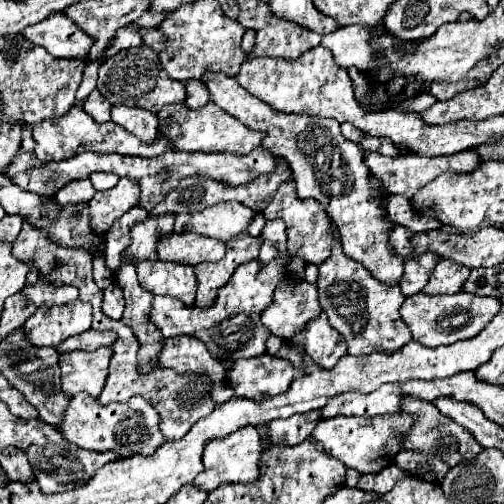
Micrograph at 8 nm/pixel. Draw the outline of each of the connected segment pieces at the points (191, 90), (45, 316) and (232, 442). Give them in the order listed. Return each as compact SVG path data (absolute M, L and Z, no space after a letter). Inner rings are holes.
M187 81L185 87L187 87L187 103L185 103L187 107L199 109L199 107L205 107L209 103L207 89L203 87L203 83L199 83L199 81Z
M73 301L67 305L39 307L25 323L23 331L35 347L57 347L67 337L79 335L91 329L91 303Z
M241 427L235 433L223 439L211 439L203 451L205 471L195 477L195 485L205 491L217 489L221 483L251 483L259 477L259 455L261 455L261 439L255 427Z

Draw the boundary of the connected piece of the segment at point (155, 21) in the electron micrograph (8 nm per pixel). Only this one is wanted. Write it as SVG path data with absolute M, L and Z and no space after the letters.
M145 11L139 19L137 19L137 27L157 27L167 13L157 13L157 11Z

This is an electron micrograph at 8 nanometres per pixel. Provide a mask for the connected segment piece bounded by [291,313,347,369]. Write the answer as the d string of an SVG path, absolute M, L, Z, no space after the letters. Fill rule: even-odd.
M325 313L311 319L291 343L301 345L305 353L323 369L333 369L337 361L347 353L347 343L339 331L335 331Z

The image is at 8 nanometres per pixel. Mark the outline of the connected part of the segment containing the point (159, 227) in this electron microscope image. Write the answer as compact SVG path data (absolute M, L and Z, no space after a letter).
M147 213L147 217L131 227L131 245L125 251L125 259L157 259L157 239L159 235L167 235L173 231L175 215L153 215Z

